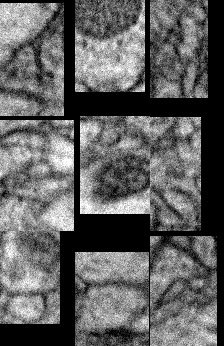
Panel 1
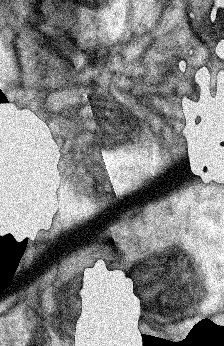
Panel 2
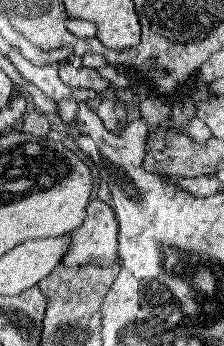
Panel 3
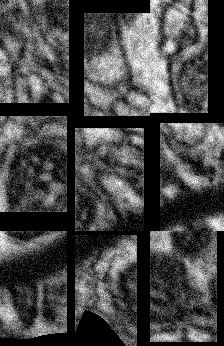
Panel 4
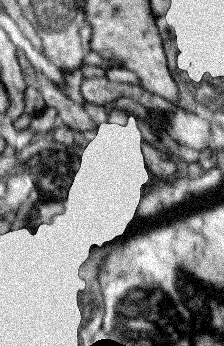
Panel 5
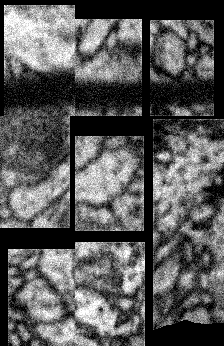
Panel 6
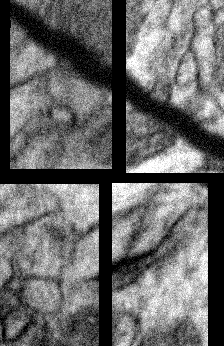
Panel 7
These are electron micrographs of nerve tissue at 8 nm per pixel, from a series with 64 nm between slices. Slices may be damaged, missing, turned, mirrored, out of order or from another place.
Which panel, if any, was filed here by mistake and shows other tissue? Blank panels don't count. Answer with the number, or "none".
6

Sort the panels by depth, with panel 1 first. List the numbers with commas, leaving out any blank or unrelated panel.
1, 7, 2, 5, 3, 4

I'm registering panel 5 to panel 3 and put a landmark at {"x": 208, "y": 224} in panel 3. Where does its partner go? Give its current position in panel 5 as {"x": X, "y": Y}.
{"x": 210, "y": 240}

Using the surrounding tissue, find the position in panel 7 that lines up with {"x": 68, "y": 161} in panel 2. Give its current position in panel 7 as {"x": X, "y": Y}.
{"x": 78, "y": 140}

